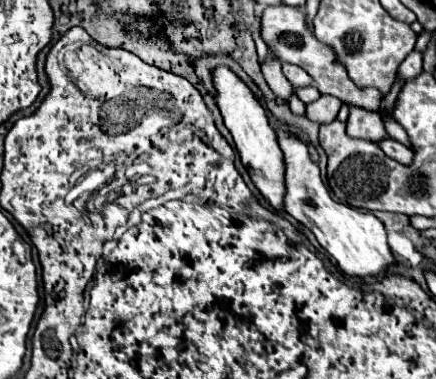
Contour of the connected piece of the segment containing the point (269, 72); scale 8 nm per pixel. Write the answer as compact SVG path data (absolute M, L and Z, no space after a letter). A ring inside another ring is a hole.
M271 51L267 53L265 61L261 63L261 69L263 69L263 77L265 77L265 81L269 83L271 91L273 91L275 95L279 95L281 99L287 101L289 95L293 93L293 87L289 85L287 77L285 77L283 71L281 71L281 61L279 61Z

